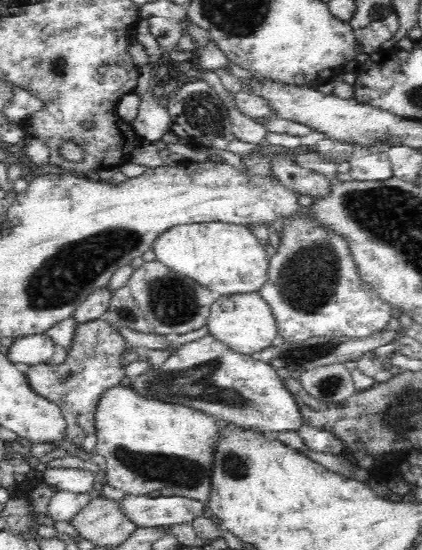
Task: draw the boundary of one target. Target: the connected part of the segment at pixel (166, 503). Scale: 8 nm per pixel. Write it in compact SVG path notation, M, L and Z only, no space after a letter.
M125 495L114 501L117 510L137 529L190 522L205 507L205 503L181 495Z

